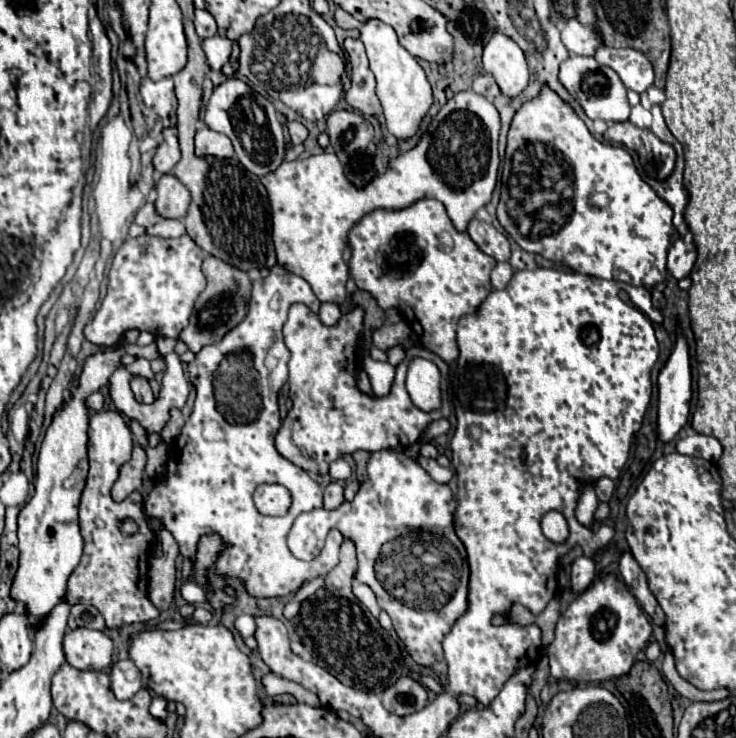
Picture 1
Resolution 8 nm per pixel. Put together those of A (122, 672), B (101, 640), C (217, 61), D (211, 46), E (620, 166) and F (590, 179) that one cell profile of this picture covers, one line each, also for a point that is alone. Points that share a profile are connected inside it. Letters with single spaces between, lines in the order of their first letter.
A
B
C D
E F

